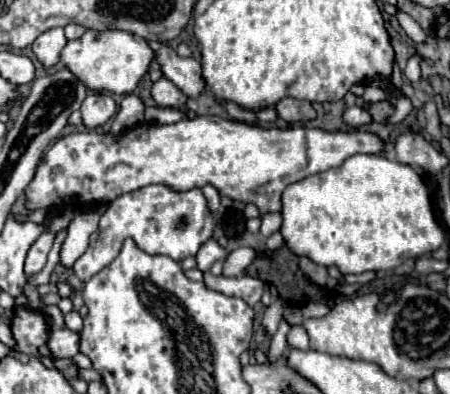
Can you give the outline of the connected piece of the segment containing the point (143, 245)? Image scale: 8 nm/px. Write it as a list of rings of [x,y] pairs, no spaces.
[[[147,185],[117,197],[107,207],[99,221],[97,235],[93,235],[87,251],[75,261],[73,271],[81,281],[89,281],[91,275],[99,273],[119,255],[121,243],[127,237],[131,237],[137,247],[149,255],[167,255],[173,261],[181,261],[189,255],[195,255],[199,247],[213,237],[217,223],[219,221],[209,209],[201,189],[175,191],[167,185]]]

